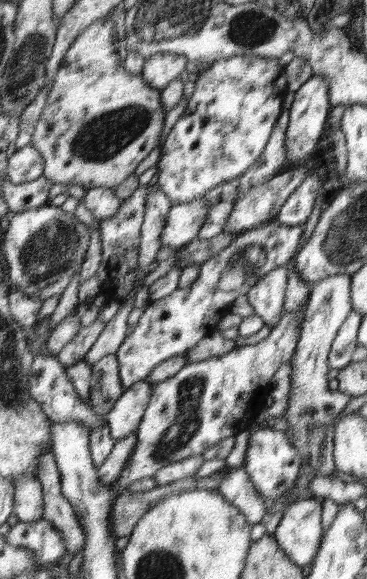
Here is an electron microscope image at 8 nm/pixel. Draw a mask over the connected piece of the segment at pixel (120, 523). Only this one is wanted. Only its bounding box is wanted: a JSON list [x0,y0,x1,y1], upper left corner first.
[111,465,228,537]

